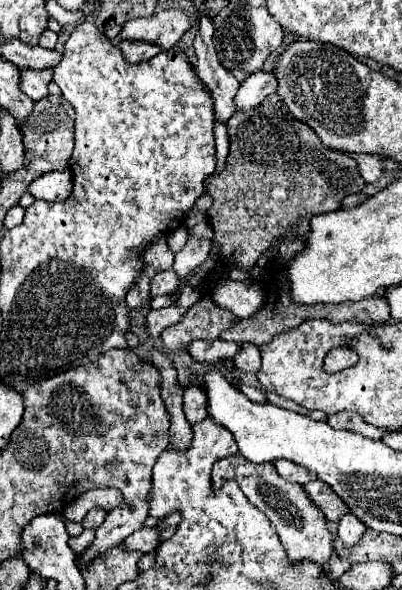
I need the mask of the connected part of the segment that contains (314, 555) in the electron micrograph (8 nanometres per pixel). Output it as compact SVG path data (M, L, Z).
M231 455L217 461L217 467L213 467L213 489L221 489L227 481L237 481L241 491L247 495L247 499L267 515L267 519L277 529L277 535L287 551L287 557L291 563L299 561L315 561L317 565L323 565L329 573L329 561L335 551L335 537L327 529L327 519L323 517L323 511L307 497L305 489L301 485L291 485L279 473L275 471L273 463L267 465L251 465L251 461L243 461L243 455Z

